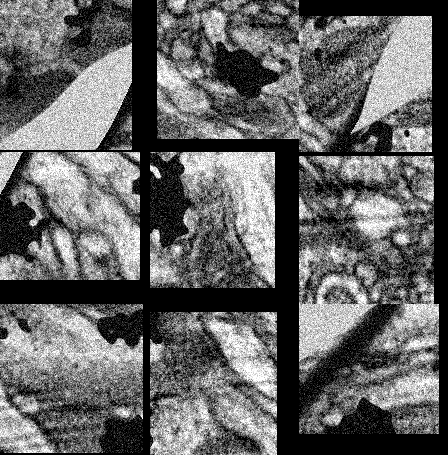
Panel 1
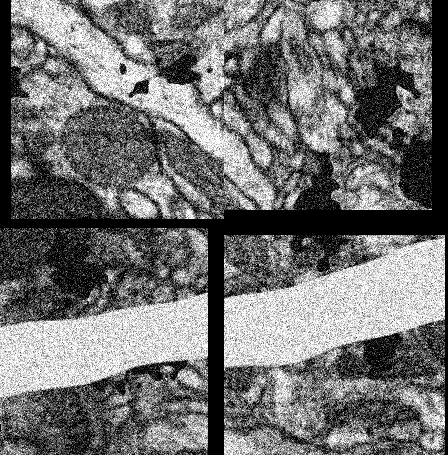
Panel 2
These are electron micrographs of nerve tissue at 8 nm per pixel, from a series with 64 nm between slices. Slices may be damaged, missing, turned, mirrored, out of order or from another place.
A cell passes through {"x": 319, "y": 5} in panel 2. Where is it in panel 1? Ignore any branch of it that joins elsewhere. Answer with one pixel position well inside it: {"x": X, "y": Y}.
{"x": 376, "y": 214}

